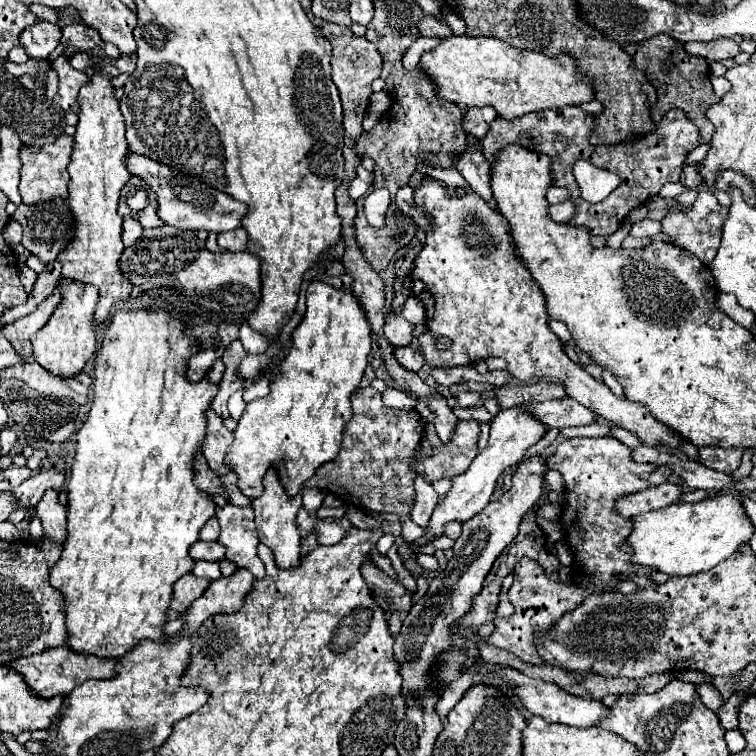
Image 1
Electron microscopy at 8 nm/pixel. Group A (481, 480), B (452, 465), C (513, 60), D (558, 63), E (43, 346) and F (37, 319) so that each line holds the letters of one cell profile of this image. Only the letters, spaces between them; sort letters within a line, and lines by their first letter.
A
B
C D
E
F

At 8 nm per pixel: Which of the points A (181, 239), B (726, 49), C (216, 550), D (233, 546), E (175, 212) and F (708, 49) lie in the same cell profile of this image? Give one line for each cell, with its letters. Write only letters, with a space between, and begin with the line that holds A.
A
B F
C
D
E

